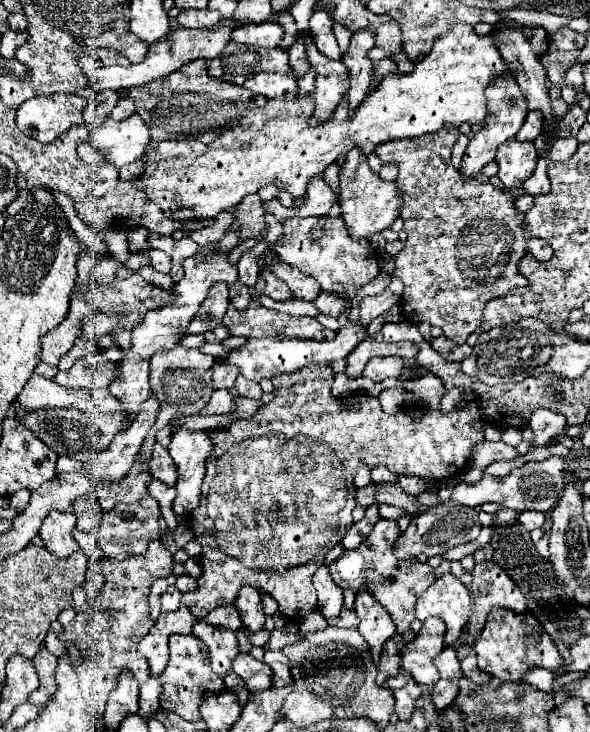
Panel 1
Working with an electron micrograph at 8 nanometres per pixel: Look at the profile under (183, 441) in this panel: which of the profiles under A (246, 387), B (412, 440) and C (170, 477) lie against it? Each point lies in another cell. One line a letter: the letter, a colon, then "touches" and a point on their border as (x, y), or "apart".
A: apart
B: touches (205, 473)
C: touches (173, 464)

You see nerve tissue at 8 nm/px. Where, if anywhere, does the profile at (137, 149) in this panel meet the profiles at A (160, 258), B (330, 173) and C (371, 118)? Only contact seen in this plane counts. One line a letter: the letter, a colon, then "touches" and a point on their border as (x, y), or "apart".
A: apart
B: apart
C: touches (144, 150)

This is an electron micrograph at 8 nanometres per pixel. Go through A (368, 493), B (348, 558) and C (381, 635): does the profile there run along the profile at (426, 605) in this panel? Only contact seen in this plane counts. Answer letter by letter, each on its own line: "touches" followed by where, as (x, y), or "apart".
A: apart
B: touches (420, 596)
C: apart

